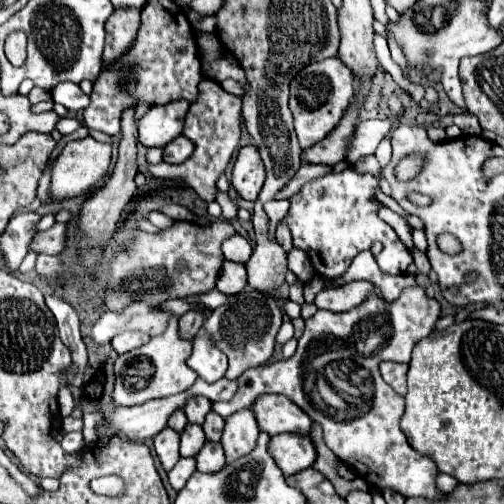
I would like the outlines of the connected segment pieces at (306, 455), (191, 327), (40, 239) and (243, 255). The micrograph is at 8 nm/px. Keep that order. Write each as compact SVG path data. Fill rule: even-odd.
M278 434L270 438L268 454L274 458L278 468L290 476L300 470L306 470L316 460L316 450L310 438L298 434Z
M204 306L200 310L190 310L184 316L180 316L180 330L184 338L194 338L204 324Z
M56 222L52 228L38 232L34 236L30 250L42 252L42 254L60 254L66 248L66 232L68 232L68 224Z
M234 234L234 236L230 236L230 238L226 238L222 242L222 252L224 252L226 260L248 262L248 258L252 254L252 246L250 246L250 242L244 236Z

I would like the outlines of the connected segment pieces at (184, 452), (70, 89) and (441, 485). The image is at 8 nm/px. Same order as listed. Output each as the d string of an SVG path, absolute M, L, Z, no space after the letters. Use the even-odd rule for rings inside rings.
M186 424L180 438L182 438L180 456L196 456L206 442L206 436L204 436L204 430L200 424Z
M62 82L62 86L56 86L52 90L52 100L74 112L84 110L90 104L90 98L74 82Z
M438 474L438 476L436 476L436 486L438 486L438 490L442 490L444 494L450 492L450 490L454 490L454 484L458 484L458 480L452 478L452 476L448 476L448 474Z

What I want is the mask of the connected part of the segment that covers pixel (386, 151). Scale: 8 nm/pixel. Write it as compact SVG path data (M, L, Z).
M386 136L380 144L378 144L378 150L376 150L376 158L380 162L382 168L386 168L386 164L390 162L390 156L392 156L392 146L390 146L390 136Z

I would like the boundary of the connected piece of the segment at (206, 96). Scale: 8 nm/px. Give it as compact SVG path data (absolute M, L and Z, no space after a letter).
M204 78L198 84L198 98L190 106L190 110L186 114L186 124L184 124L184 136L196 144L194 154L182 164L150 166L152 176L180 178L180 180L184 180L184 184L194 188L196 194L204 202L212 202L216 198L216 180L226 170L226 166L232 158L232 152L236 150L236 146L240 142L240 108L242 108L242 100L238 96L224 91L218 82Z

